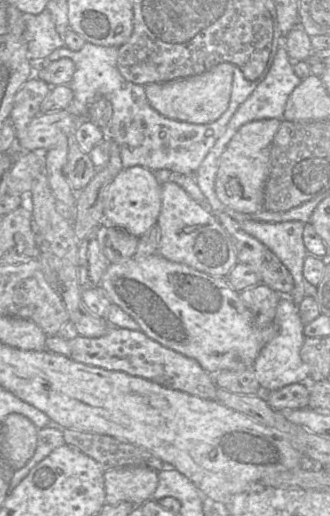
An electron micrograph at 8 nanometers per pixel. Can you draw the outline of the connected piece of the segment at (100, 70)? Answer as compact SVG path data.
M86 42L81 50L73 51L64 46L54 50L49 55L48 62L62 58L69 58L75 64L73 78L69 83L74 95L70 107L74 117L85 119L89 106L97 97L105 97L111 102L112 118L105 131L107 139L116 142L119 146L123 168L141 166L150 170L166 169L184 175L195 174L239 105L250 96L267 75L264 73L256 80L249 81L235 66L230 100L225 112L214 122L191 124L160 115L150 106L144 86L131 83L123 78L117 68L118 47L100 46Z

